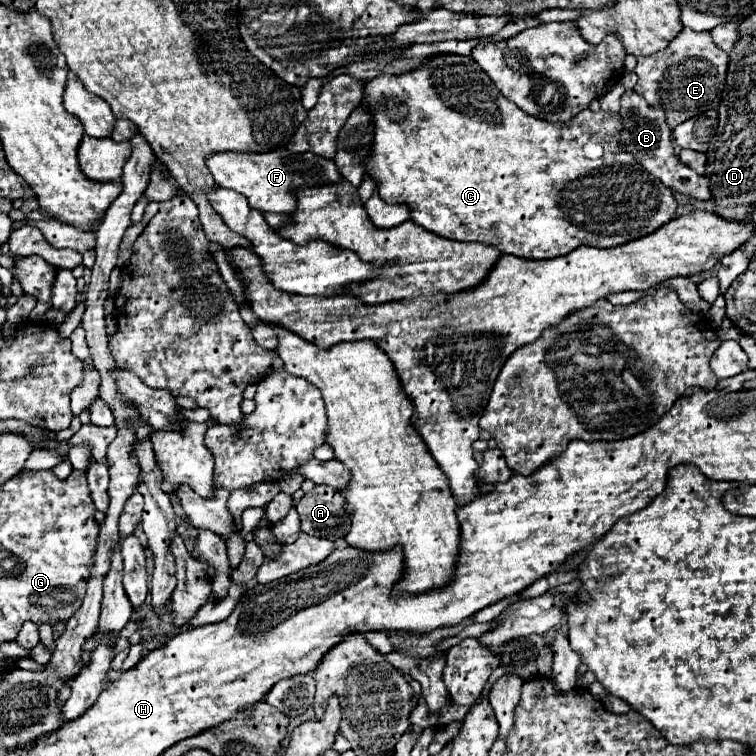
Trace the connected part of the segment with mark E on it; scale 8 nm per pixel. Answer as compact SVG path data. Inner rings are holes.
M682 29L660 53L638 57L634 69L638 83L634 91L640 93L652 107L664 109L666 123L674 129L682 121L718 107L726 81L726 67L728 55L712 41L708 31L696 33L692 29Z

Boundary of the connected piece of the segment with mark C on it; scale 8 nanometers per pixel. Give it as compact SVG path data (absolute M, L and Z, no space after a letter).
M432 55L412 71L406 71L400 75L380 73L378 77L364 81L364 97L360 105L370 113L372 127L374 127L372 129L374 141L362 165L366 167L366 173L376 181L376 189L380 197L386 203L406 203L412 211L412 221L440 237L454 239L454 241L478 241L484 245L492 245L500 253L510 253L510 255L524 257L524 259L554 259L560 255L568 255L580 245L616 247L616 245L628 243L632 239L638 239L638 237L644 237L656 231L660 225L668 223L674 217L676 201L672 197L672 191L664 187L660 181L656 181L650 173L644 173L644 169L640 169L640 165L632 161L632 155L620 149L618 131L622 125L620 125L618 113L606 113L606 111L592 113L590 109L584 109L580 115L572 117L568 123L562 123L562 125L546 123L544 119L536 119L524 113L522 109L518 109L512 101L508 101L492 85L492 81L488 81L488 75L476 65L476 61L472 61L472 57Z

